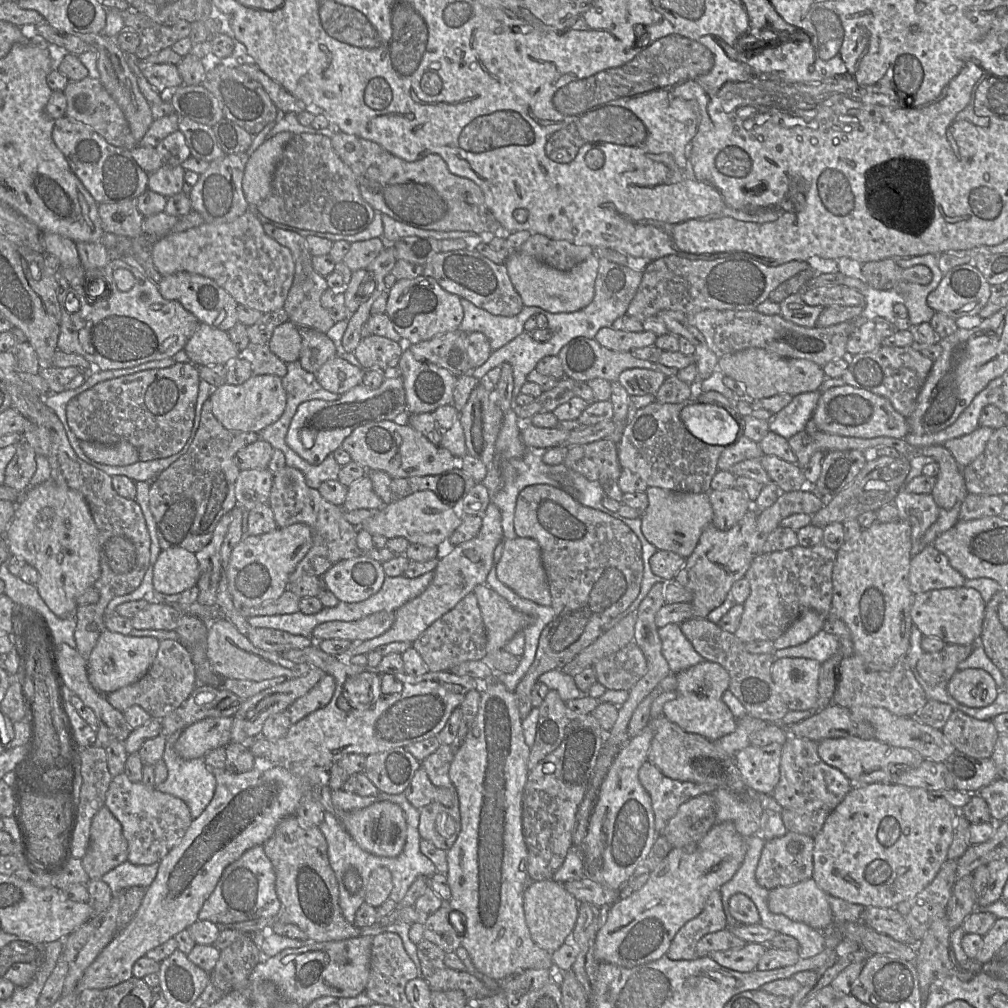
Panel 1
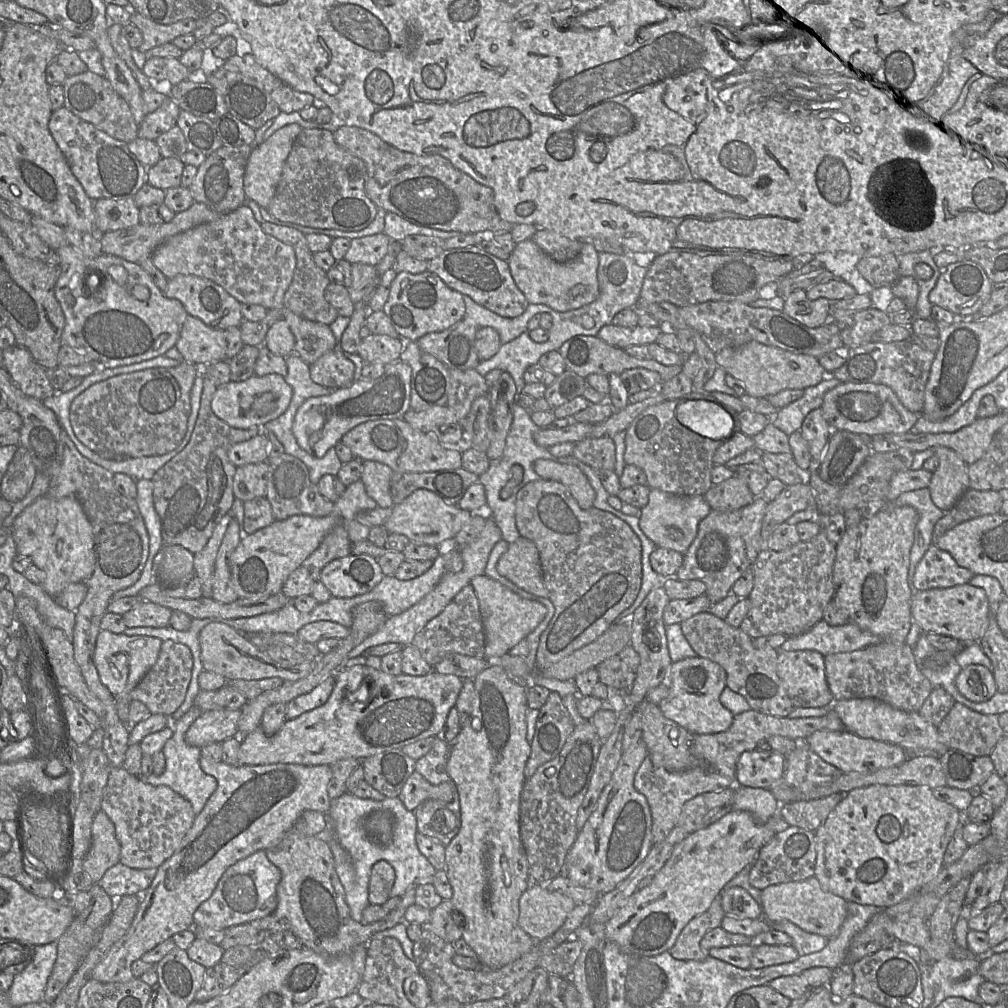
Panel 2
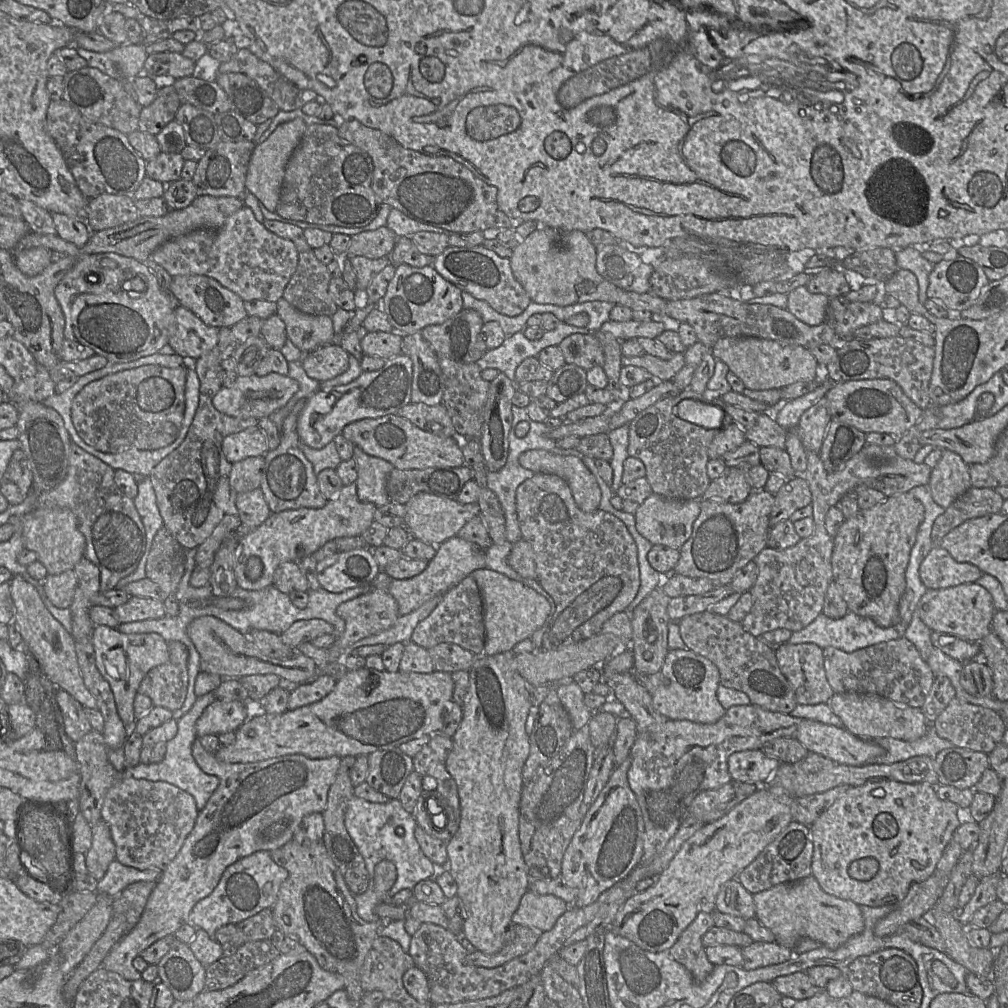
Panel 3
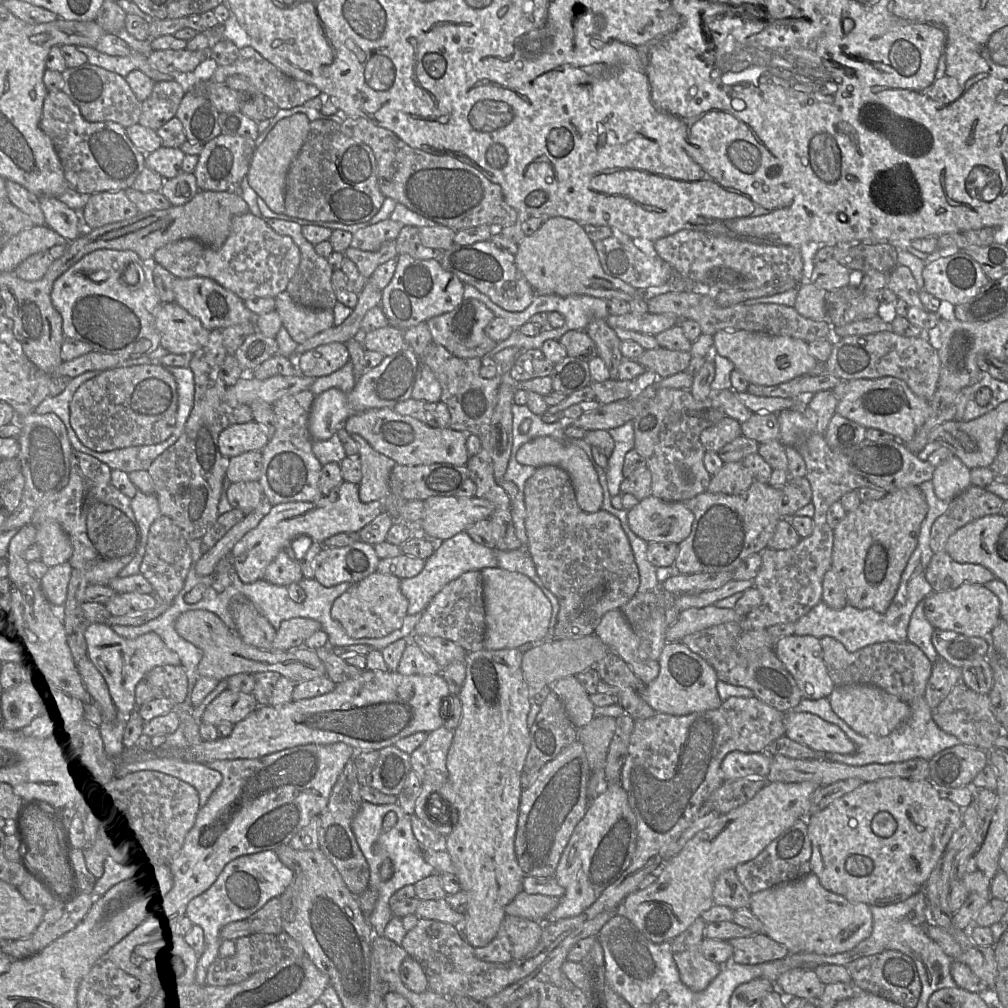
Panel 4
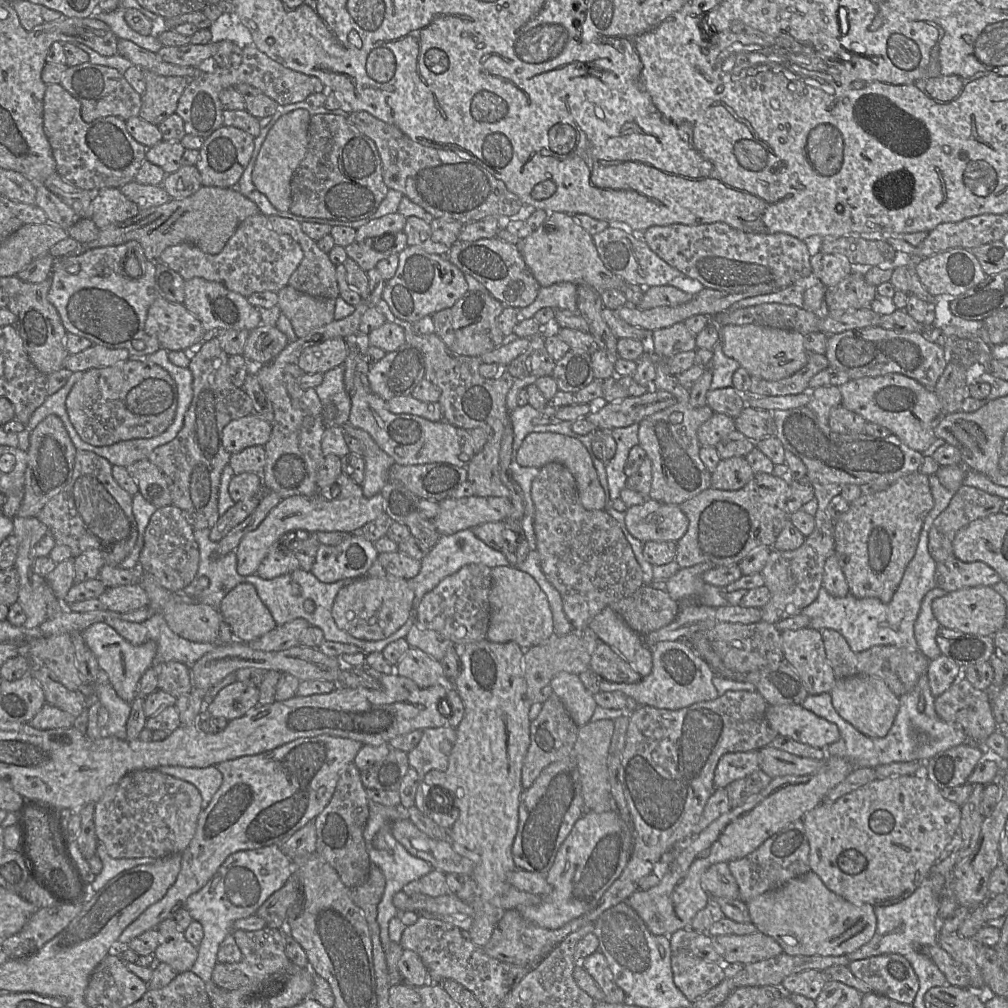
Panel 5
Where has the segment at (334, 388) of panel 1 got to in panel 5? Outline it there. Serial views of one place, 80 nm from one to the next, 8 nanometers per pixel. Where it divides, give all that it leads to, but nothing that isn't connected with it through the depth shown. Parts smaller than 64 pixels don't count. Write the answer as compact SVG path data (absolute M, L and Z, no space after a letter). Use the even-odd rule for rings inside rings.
M332 338L304 349L296 364L305 374L324 374L343 365L347 355L346 339Z

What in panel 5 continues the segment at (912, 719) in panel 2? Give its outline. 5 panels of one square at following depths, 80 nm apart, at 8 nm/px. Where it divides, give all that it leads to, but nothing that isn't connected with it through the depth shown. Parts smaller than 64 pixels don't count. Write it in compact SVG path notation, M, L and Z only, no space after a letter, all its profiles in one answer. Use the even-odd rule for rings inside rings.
M855 675L836 679L830 693L833 707L837 713L859 732L869 737L885 737L899 710L899 697L882 679L874 676Z

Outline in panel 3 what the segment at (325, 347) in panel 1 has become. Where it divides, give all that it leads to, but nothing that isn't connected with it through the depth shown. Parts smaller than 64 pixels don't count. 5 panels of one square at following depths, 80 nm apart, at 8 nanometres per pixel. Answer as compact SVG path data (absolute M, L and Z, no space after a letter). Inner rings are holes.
M283 297L276 302L276 307L276 314L285 324L288 339L304 354L335 343L336 335L331 317L300 312Z

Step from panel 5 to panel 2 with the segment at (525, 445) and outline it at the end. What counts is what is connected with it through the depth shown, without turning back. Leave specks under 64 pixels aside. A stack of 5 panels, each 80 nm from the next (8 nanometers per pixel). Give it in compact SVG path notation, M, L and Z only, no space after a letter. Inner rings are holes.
M538 459L533 463L533 469L541 478L565 485L582 509L593 507L596 498L595 490L579 467L553 460Z

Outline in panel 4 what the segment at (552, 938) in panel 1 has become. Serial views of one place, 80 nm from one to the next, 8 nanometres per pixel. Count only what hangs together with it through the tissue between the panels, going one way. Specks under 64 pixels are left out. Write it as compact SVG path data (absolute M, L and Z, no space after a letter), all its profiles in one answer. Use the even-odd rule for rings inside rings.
M521 891L505 907L505 913L543 923L551 911L557 907L559 899L558 897L528 894Z

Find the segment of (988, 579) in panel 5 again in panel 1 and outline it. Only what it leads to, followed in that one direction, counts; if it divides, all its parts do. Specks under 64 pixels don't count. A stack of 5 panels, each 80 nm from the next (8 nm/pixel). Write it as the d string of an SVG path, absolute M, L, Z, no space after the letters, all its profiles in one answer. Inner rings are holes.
M927 544L917 555L911 557L909 571L909 588L913 594L934 589L964 586L966 578L953 568L945 554L937 550L933 544Z

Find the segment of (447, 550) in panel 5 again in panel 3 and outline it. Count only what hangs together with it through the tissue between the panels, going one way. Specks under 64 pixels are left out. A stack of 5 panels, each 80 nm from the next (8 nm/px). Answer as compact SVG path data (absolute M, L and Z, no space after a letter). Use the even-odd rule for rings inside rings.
M454 536L437 546L436 555L428 562L422 573L409 579L392 579L388 591L398 604L399 616L404 616L418 609L432 598L443 595L475 570L485 567L485 550Z

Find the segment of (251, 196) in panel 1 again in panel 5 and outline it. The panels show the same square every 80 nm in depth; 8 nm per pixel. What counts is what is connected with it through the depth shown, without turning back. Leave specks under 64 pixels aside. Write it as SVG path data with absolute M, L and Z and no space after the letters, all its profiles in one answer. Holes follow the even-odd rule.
M296 109L281 116L267 133L256 158L252 171L252 182L277 210L289 211L290 183L295 170L307 152L310 118L309 112L305 109Z

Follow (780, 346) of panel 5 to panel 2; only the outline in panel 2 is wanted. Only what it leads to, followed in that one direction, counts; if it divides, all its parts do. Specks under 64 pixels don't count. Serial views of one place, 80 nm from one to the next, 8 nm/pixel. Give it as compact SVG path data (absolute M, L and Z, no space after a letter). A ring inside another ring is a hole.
M751 341L738 347L730 347L715 353L716 362L728 374L742 382L746 394L756 398L767 398L782 390L806 389L823 380L824 368L817 358L795 354L774 346Z

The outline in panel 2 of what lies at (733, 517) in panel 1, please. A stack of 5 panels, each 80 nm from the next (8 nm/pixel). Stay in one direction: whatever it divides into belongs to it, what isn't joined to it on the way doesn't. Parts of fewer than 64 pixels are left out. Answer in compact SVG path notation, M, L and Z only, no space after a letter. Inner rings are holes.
M737 474L719 484L712 484L704 494L712 510L732 511L750 504L755 496Z

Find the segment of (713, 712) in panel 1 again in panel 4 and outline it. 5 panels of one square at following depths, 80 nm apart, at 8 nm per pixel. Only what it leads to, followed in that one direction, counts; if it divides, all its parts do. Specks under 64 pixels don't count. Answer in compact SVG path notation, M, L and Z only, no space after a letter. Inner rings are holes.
M682 641L667 642L662 649L658 662L659 674L657 678L646 685L642 692L644 701L647 702L656 713L683 716L694 712L714 710L721 706L722 701L716 688L718 678L714 668L701 656L692 652Z

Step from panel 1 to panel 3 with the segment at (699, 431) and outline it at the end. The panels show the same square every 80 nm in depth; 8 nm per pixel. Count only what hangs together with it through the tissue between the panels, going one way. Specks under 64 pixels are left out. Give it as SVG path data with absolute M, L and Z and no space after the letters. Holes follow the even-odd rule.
M686 399L676 407L676 415L706 429L719 429L724 419L724 410L717 405Z

